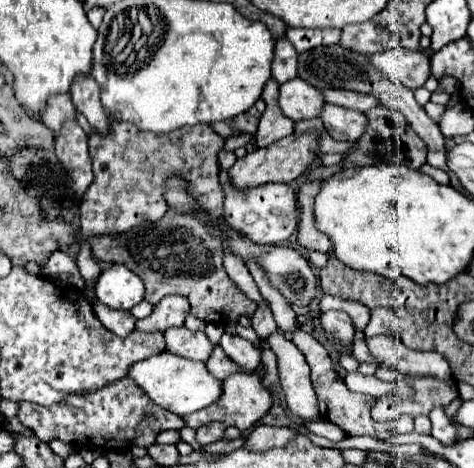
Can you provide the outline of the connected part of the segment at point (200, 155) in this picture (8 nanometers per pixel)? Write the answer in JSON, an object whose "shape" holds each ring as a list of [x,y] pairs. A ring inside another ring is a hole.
{"shape":[[[110,121],[110,133],[106,137],[92,133],[88,143],[94,181],[86,189],[80,205],[80,253],[76,257],[80,275],[86,281],[94,281],[100,275],[100,267],[94,265],[88,239],[122,233],[132,227],[158,221],[166,213],[162,193],[166,177],[172,173],[190,183],[190,191],[194,191],[194,197],[202,201],[204,209],[214,215],[222,215],[224,189],[218,181],[220,167],[216,155],[222,149],[224,139],[216,135],[210,125],[180,127],[168,135],[158,135],[142,133],[140,129],[134,129],[134,125],[124,125],[124,121]]]}

